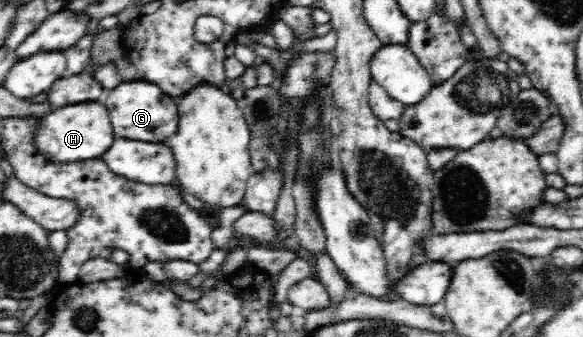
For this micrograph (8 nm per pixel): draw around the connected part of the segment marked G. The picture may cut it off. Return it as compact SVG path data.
M142 80L122 81L107 91L101 100L108 110L115 139L126 138L165 143L178 131L179 109L177 99L164 93L158 85Z

